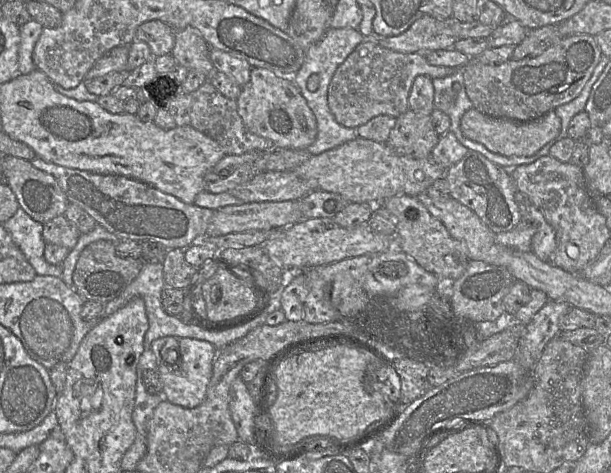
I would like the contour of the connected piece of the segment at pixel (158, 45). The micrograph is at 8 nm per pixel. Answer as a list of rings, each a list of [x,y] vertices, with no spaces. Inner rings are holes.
[[[160,20],[141,24],[135,34],[137,41],[145,42],[153,57],[171,54],[175,44],[175,30]]]

